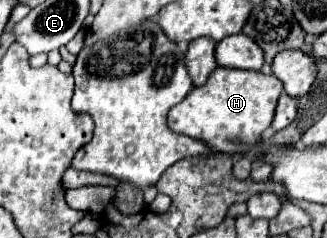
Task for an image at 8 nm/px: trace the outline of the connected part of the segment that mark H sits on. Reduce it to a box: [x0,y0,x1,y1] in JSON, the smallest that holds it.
[169,66,283,156]

